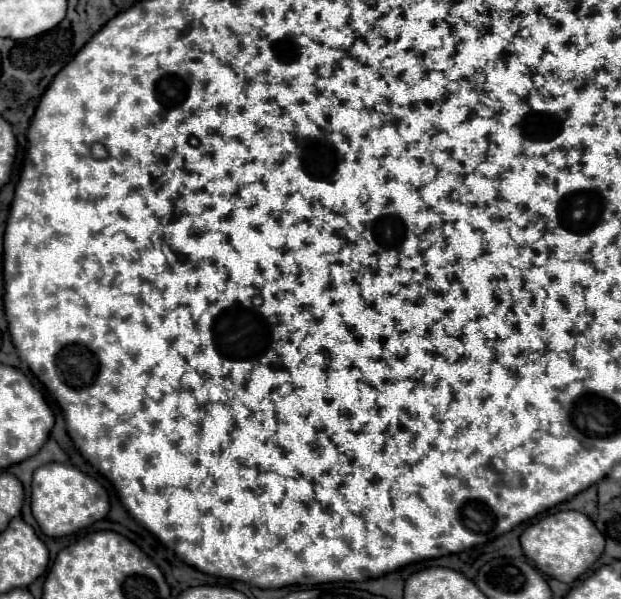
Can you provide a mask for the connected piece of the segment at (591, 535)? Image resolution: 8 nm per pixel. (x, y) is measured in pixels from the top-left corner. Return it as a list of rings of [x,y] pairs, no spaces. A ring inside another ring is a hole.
[[[563,510],[541,518],[539,522],[527,526],[519,540],[525,556],[533,560],[537,568],[561,582],[573,582],[585,574],[599,560],[605,548],[603,534],[599,534],[595,524],[585,514],[575,510]]]

